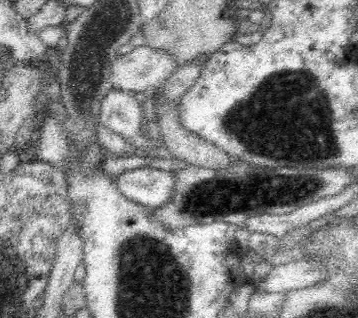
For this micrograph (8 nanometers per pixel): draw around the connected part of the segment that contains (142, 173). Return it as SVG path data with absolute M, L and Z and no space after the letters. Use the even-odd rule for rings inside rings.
M144 165L118 174L118 188L129 199L150 207L160 208L172 200L176 171L160 170Z

